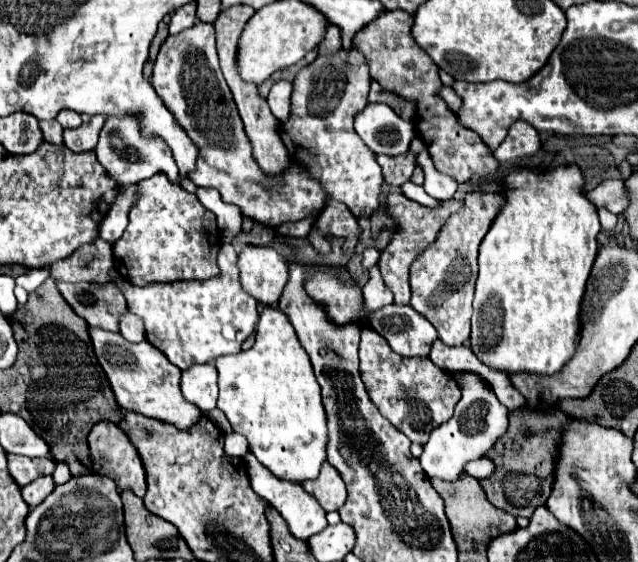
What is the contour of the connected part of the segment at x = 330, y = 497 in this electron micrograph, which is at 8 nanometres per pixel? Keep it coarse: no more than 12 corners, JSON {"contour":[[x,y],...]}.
{"contour":[[329,463],[303,489],[325,511],[337,511],[347,499],[343,479]]}

